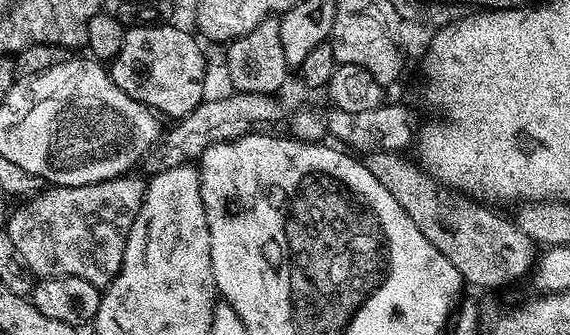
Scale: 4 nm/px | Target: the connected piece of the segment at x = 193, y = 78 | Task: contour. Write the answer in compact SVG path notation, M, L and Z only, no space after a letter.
M174 23L127 28L120 51L108 62L112 83L163 118L186 117L203 102L206 89L206 57L198 46L199 38L191 33L177 29Z

